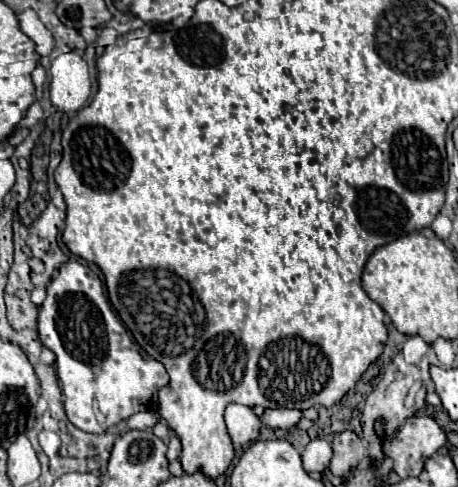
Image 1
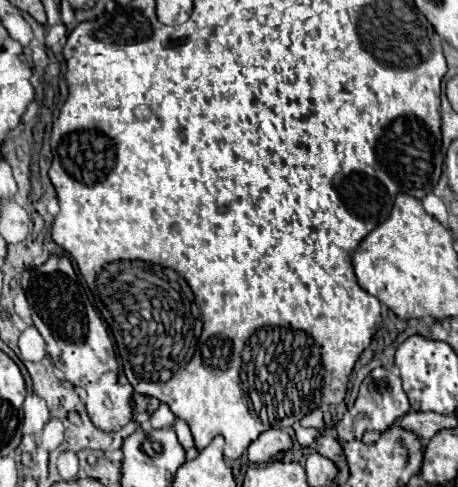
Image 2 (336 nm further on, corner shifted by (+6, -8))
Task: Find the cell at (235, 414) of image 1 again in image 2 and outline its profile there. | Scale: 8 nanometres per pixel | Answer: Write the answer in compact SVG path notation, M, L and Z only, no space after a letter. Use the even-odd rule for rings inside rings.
M270 428L266 432L262 432L250 446L248 446L248 460L254 464L262 464L268 462L270 458L274 458L278 452L282 450L290 450L292 448L292 438L290 434Z

